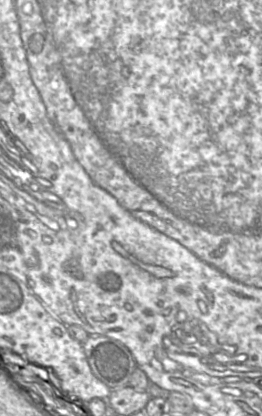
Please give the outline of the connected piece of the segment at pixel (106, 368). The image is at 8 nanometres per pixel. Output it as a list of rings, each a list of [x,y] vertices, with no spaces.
[[[89,335],[82,346],[92,373],[100,381],[111,390],[128,386],[137,366],[126,346],[102,335]]]

